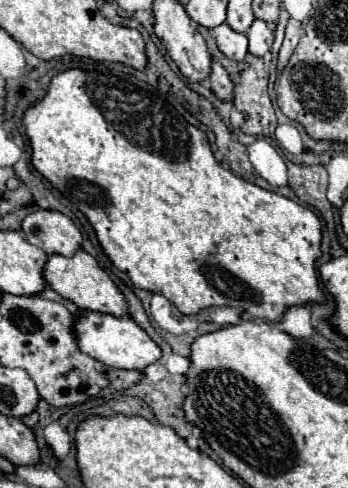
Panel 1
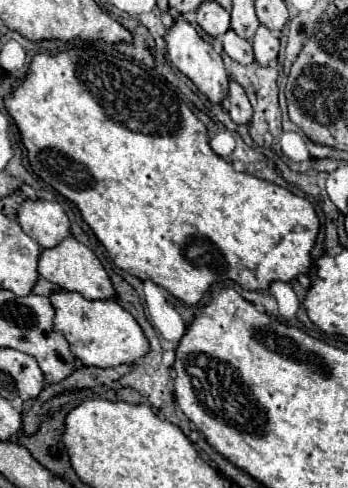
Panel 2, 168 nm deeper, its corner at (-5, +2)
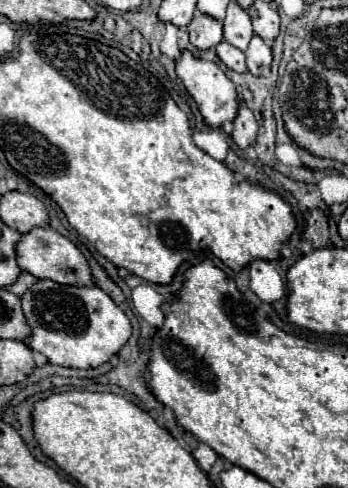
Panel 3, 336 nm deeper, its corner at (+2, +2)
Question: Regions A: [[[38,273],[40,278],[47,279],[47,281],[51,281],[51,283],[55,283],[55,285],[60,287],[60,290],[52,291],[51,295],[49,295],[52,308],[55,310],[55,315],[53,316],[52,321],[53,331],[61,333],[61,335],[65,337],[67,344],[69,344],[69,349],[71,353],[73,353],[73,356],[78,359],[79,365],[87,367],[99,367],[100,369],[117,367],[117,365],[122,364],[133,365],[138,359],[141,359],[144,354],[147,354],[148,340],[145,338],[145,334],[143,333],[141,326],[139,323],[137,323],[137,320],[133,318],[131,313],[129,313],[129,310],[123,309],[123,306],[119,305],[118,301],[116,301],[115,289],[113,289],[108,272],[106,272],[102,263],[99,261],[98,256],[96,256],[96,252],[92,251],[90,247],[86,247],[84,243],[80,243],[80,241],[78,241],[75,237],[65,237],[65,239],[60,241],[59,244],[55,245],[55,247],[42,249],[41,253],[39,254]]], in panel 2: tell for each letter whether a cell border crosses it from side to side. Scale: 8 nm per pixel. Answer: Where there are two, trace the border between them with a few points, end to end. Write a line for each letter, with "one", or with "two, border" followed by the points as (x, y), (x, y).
A: two, border (60, 289), (74, 290), (90, 299), (114, 297)

